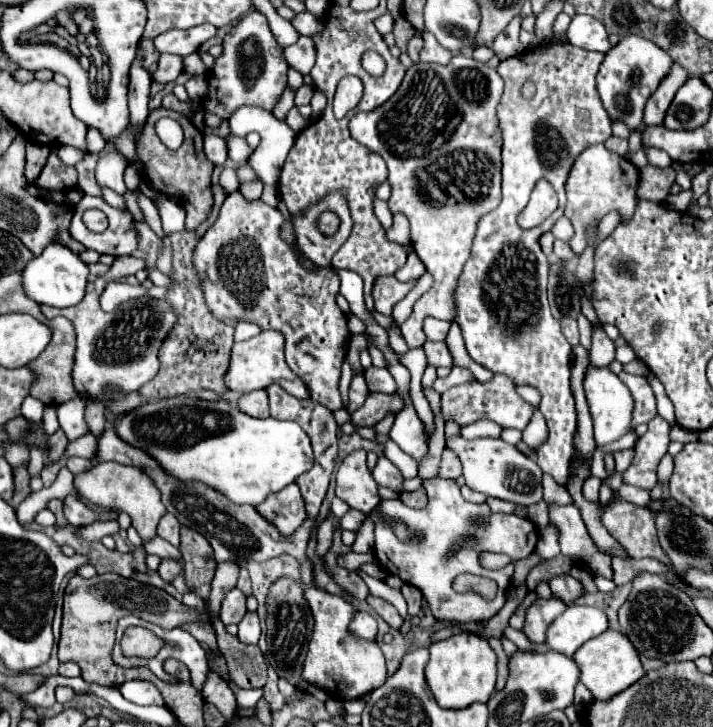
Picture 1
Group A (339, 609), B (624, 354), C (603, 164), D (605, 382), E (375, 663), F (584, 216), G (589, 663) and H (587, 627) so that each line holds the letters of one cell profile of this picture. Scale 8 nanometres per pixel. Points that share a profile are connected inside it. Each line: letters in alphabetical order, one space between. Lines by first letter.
A E
B
C F
D
G
H

